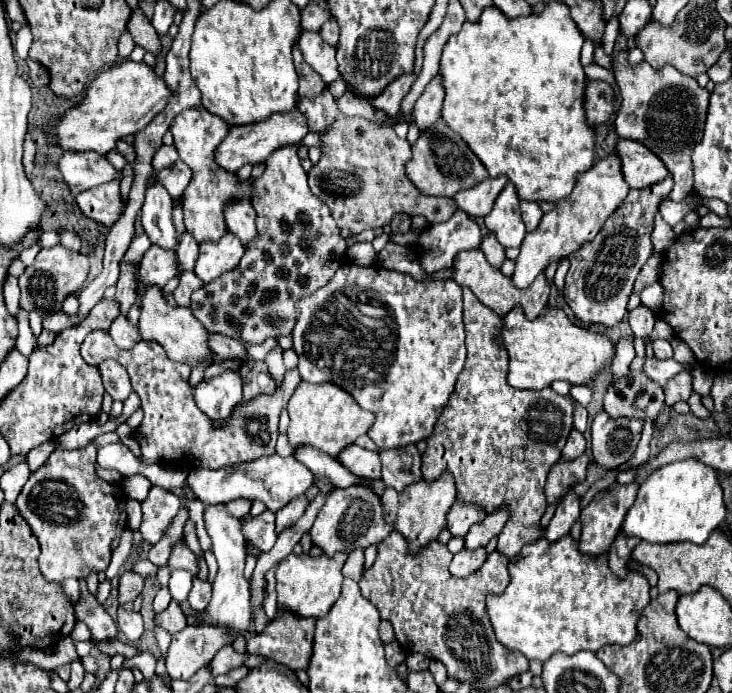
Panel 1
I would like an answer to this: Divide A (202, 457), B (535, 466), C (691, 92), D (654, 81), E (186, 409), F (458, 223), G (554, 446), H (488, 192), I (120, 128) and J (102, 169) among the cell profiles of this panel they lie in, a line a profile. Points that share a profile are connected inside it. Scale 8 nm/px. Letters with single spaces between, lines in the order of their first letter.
A E
B G
C D
F
H
I
J

